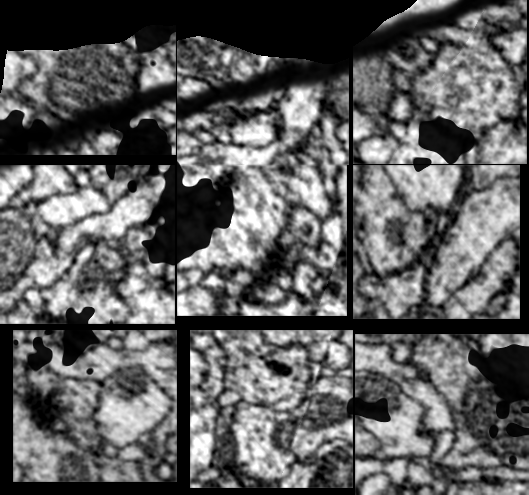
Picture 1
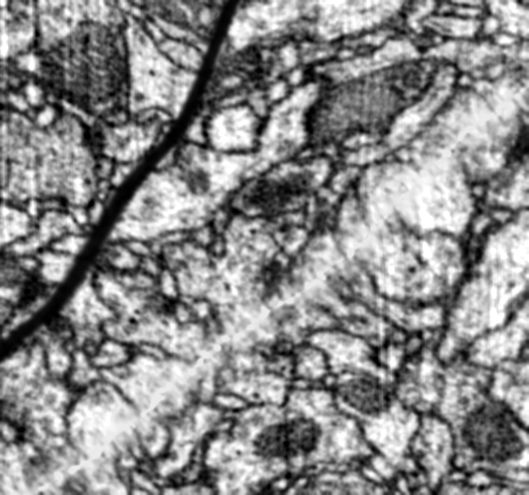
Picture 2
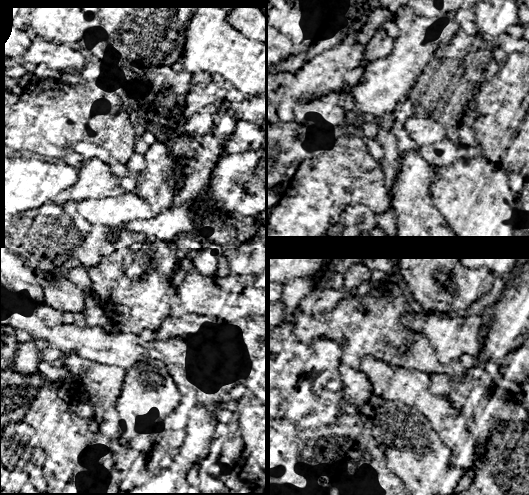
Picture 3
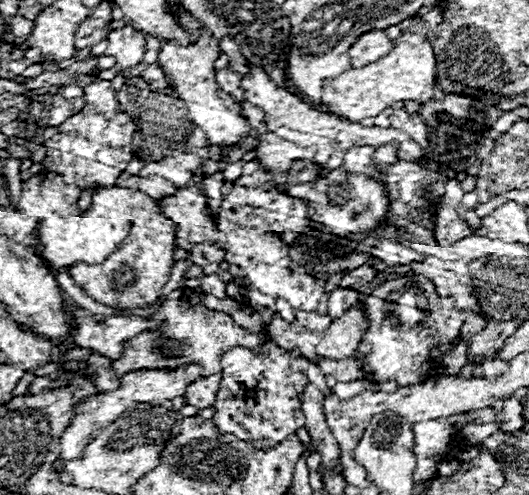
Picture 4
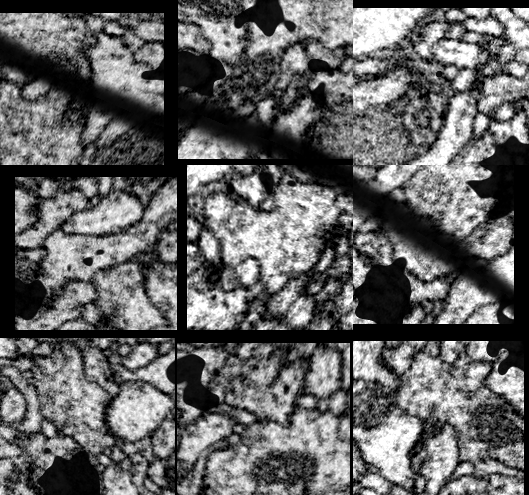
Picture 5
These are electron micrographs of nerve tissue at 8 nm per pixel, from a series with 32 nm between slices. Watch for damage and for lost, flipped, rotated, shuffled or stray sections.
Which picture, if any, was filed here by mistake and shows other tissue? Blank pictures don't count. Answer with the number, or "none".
none

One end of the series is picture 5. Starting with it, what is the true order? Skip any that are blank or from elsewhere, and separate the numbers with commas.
5, 2, 1, 3, 4

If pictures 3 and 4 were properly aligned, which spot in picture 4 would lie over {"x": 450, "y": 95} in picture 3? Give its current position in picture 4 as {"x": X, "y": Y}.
{"x": 156, "y": 128}

